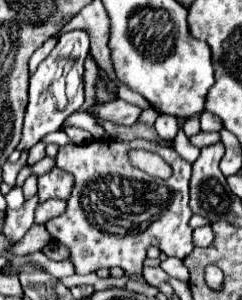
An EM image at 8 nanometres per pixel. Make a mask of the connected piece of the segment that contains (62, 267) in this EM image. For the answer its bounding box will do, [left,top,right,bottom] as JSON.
[31,252,75,278]

